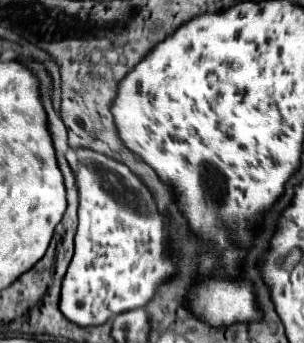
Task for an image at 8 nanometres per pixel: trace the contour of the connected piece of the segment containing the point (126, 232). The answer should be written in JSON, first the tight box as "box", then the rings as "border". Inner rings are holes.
{"box":[59,149,173,327],"border":[[[79,149],[79,229],[75,235],[75,255],[63,279],[63,295],[59,299],[59,311],[71,323],[79,327],[103,325],[119,313],[145,307],[157,291],[159,283],[165,283],[173,275],[173,263],[165,255],[165,219],[159,215],[155,199],[149,189],[119,161],[101,153]]]}

